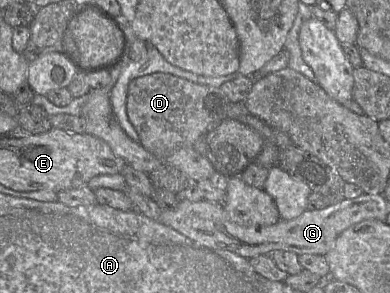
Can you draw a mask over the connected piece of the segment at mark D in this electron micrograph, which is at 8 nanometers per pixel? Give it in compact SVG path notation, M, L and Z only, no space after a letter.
M153 73L132 80L126 111L139 135L139 143L159 159L182 147L193 148L203 135L210 135L225 118L230 100L220 88L196 84L168 73Z

